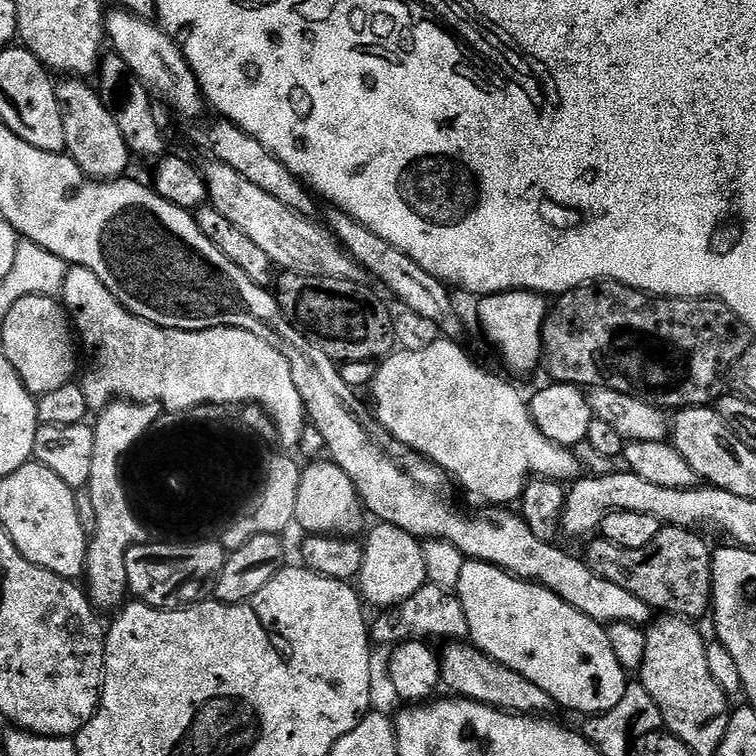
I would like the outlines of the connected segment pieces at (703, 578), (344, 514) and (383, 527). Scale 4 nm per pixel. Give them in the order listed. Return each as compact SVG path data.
M661 527L658 538L641 546L638 550L615 548L613 544L596 538L588 548L586 562L602 578L630 590L634 598L642 598L653 610L660 614L683 616L685 620L699 621L699 616L709 615L712 607L712 553L713 549L699 536L699 531L690 528Z
M321 458L311 461L301 471L298 482L298 503L294 505L295 523L301 524L305 533L313 536L359 537L365 531L364 516L366 509L356 493L354 482L350 482L350 474L342 470L332 460Z
M377 523L375 527L372 533L367 533L368 540L363 541L364 561L358 577L358 588L369 605L377 604L377 609L383 610L410 598L414 590L428 583L428 575L424 544L417 537L406 534L406 530L398 530L398 526Z

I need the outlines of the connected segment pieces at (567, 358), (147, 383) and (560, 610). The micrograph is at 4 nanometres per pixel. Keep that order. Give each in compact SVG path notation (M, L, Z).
M593 282L587 286L574 288L571 292L557 295L555 300L548 309L548 316L544 319L544 329L542 330L542 350L540 354L543 371L548 371L552 375L549 377L557 384L592 386L599 382L601 385L618 390L622 394L636 396L639 400L644 400L648 404L654 404L656 407L665 410L703 408L711 405L718 396L716 383L727 377L730 369L735 365L736 359L744 353L750 343L749 329L737 318L734 310L724 304L723 300L711 298L690 300L686 296L654 296L646 292L640 292L637 288L615 282Z
M75 266L69 267L64 279L62 304L83 355L84 352L88 355L88 365L85 368L83 365L78 383L86 394L89 409L105 408L117 398L138 404L159 404L168 412L184 411L199 404L230 405L242 399L264 400L284 428L284 441L287 441L287 445L299 447L306 427L304 399L302 394L298 394L298 386L294 386L294 378L290 378L290 366L286 358L282 358L282 354L278 354L270 342L262 342L258 334L237 328L211 328L197 332L170 330L154 322L146 322L120 305L118 298L114 298L114 294L102 286L102 278L98 278L94 270Z
M468 558L462 566L462 574L458 574L458 586L454 591L460 597L462 610L466 610L471 643L481 648L490 658L502 662L502 666L518 670L522 678L530 678L530 682L546 690L553 705L560 707L561 704L572 712L584 712L585 717L590 717L614 710L622 694L626 694L630 676L610 647L607 627L558 598L558 594L543 584L521 580L504 568Z

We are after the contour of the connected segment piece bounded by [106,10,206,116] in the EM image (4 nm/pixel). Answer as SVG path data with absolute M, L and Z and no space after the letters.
M112 10L106 16L106 36L111 51L117 52L130 66L132 73L146 85L153 97L165 100L180 116L200 116L206 109L206 101L192 67L186 62L184 51L159 23L135 16L123 10Z

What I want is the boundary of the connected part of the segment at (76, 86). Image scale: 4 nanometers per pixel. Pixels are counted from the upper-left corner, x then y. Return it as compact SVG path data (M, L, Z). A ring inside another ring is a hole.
M64 78L56 84L56 97L62 110L62 126L66 126L66 152L72 161L93 180L114 180L125 175L130 161L126 138L114 122L114 114L102 102L99 91L87 79Z

